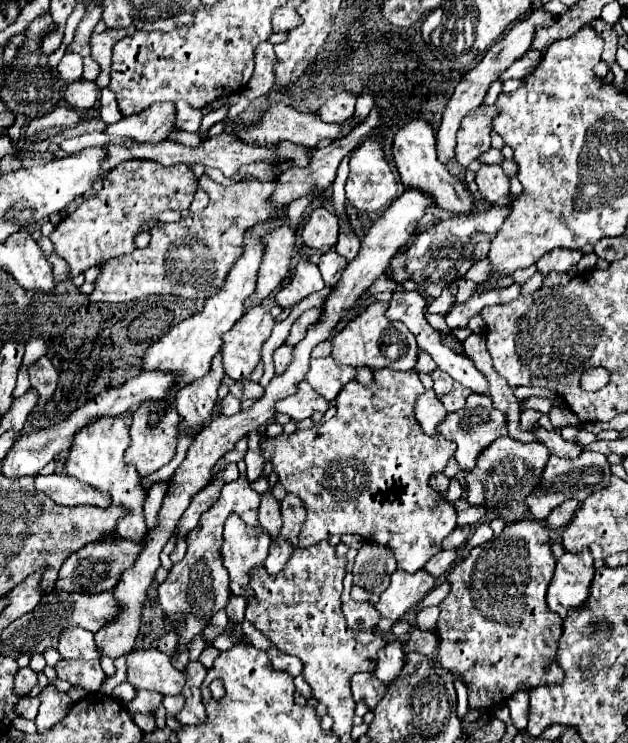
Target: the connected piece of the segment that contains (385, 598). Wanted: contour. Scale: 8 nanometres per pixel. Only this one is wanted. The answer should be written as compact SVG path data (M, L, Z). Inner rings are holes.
M396 570L390 578L390 586L382 592L374 608L382 618L396 622L402 614L414 608L434 588L434 584L436 580L426 570L418 570L416 574Z

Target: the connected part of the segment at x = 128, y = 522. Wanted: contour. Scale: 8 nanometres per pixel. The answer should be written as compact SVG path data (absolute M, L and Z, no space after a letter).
M100 418L92 424L88 424L86 428L82 428L74 436L74 444L72 444L70 456L66 460L66 472L96 490L110 494L112 504L118 504L126 510L126 514L122 518L118 518L114 530L110 532L110 536L114 540L118 538L118 540L142 542L142 538L148 532L146 520L144 520L144 510L142 510L142 504L144 504L148 492L142 484L142 476L138 474L138 470L124 462L124 452L128 446L130 446L128 426L120 418Z

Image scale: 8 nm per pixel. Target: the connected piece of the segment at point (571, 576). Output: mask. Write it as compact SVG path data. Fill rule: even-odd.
M588 550L582 552L564 552L556 560L556 570L552 582L548 586L546 602L552 612L558 612L566 618L570 606L580 606L590 594L590 582L594 576L592 554Z

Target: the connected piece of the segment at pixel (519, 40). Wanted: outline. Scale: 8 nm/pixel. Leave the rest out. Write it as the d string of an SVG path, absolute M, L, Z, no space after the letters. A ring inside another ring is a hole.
M540 8L540 10L534 10L530 16L518 20L496 44L492 44L492 46L486 50L486 54L482 56L482 60L478 62L478 66L476 66L474 70L470 70L468 74L464 74L464 78L458 82L454 94L450 96L450 102L448 102L444 114L442 114L440 126L436 128L436 152L438 152L440 162L444 162L444 164L452 162L452 158L454 158L454 146L456 146L456 130L460 128L462 118L468 116L472 110L476 110L476 108L482 104L482 100L484 100L488 88L492 86L492 82L496 82L498 76L500 76L506 68L510 68L514 60L522 58L522 56L530 50L532 36L534 36L534 28L536 28L536 26L550 26L550 24L552 24L552 14L550 14L550 12L546 12L546 10L542 10L542 8Z

